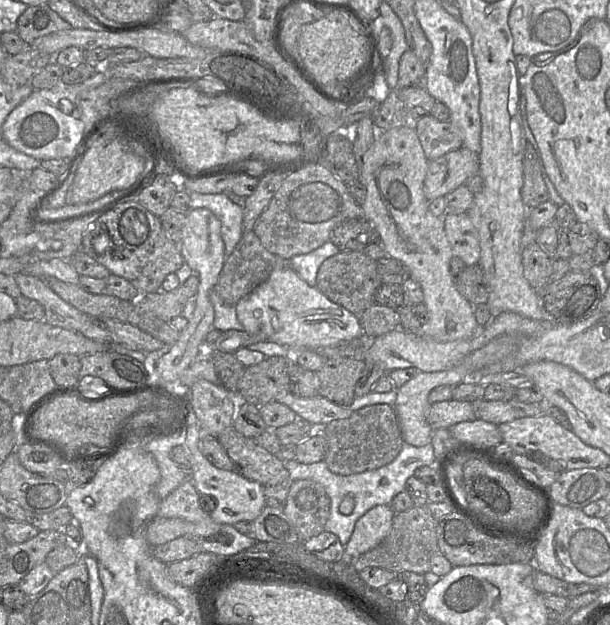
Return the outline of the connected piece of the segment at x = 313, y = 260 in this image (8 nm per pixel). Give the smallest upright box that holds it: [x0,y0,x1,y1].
[289,240,339,287]

